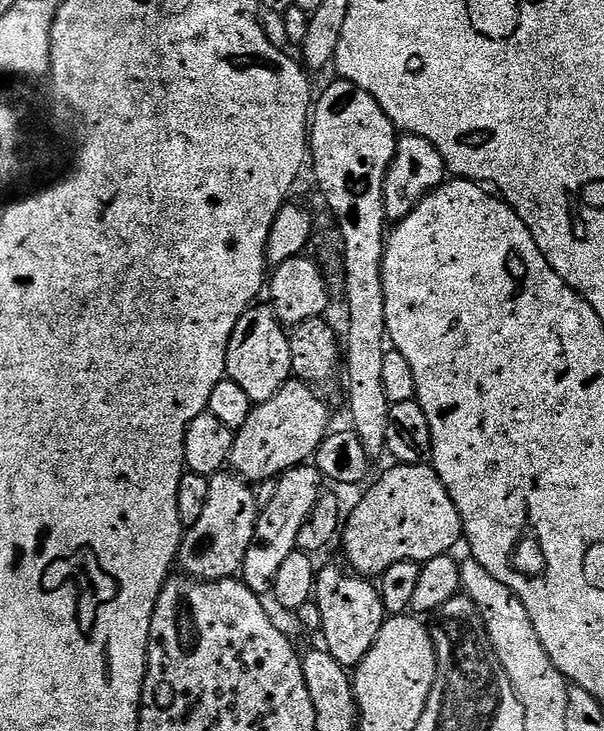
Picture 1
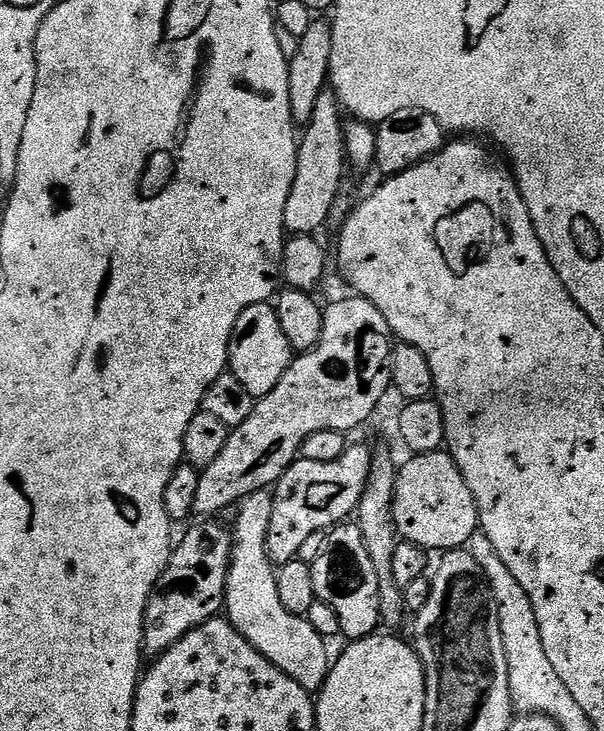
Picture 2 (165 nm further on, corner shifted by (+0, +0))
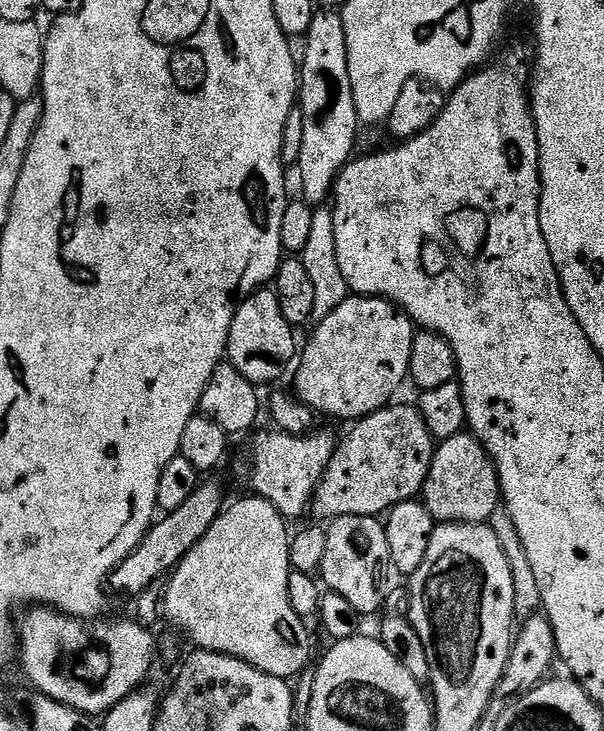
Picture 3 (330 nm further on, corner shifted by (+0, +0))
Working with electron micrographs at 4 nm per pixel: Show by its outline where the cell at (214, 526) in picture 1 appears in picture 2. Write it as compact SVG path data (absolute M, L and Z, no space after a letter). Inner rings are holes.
M196 522L192 529L185 534L184 537L179 537L178 543L172 549L172 557L170 562L166 566L166 570L160 575L160 582L158 587L152 591L150 598L148 599L148 609L144 615L144 652L149 655L149 657L155 658L163 654L170 646L174 646L174 642L178 642L186 634L190 634L190 630L194 630L198 626L205 624L207 620L219 617L221 615L222 609L225 607L224 603L224 591L226 590L226 582L228 581L228 567L232 565L232 541L234 539L233 533L228 532L223 528L222 525L216 524L220 522Z

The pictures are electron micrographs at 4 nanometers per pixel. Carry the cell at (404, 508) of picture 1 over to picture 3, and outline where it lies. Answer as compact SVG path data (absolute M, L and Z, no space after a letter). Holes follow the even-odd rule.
M465 430L437 443L422 502L440 524L487 524L501 507L496 463L471 432Z

